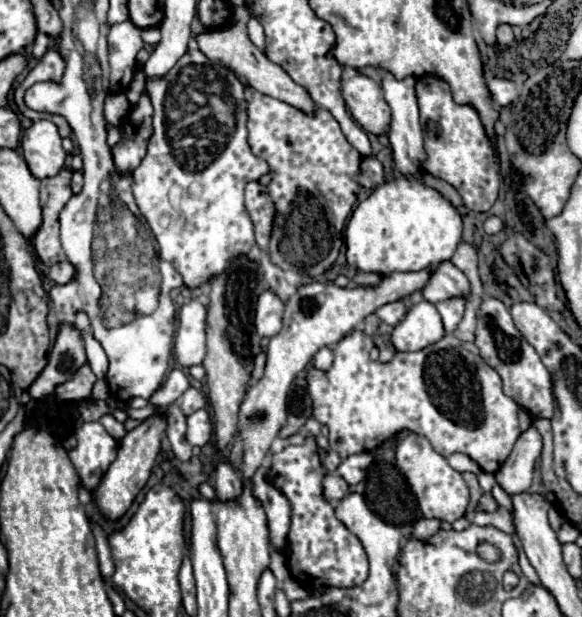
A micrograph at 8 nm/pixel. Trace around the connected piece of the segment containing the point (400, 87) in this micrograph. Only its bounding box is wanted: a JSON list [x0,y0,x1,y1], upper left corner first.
[382,71,424,177]

